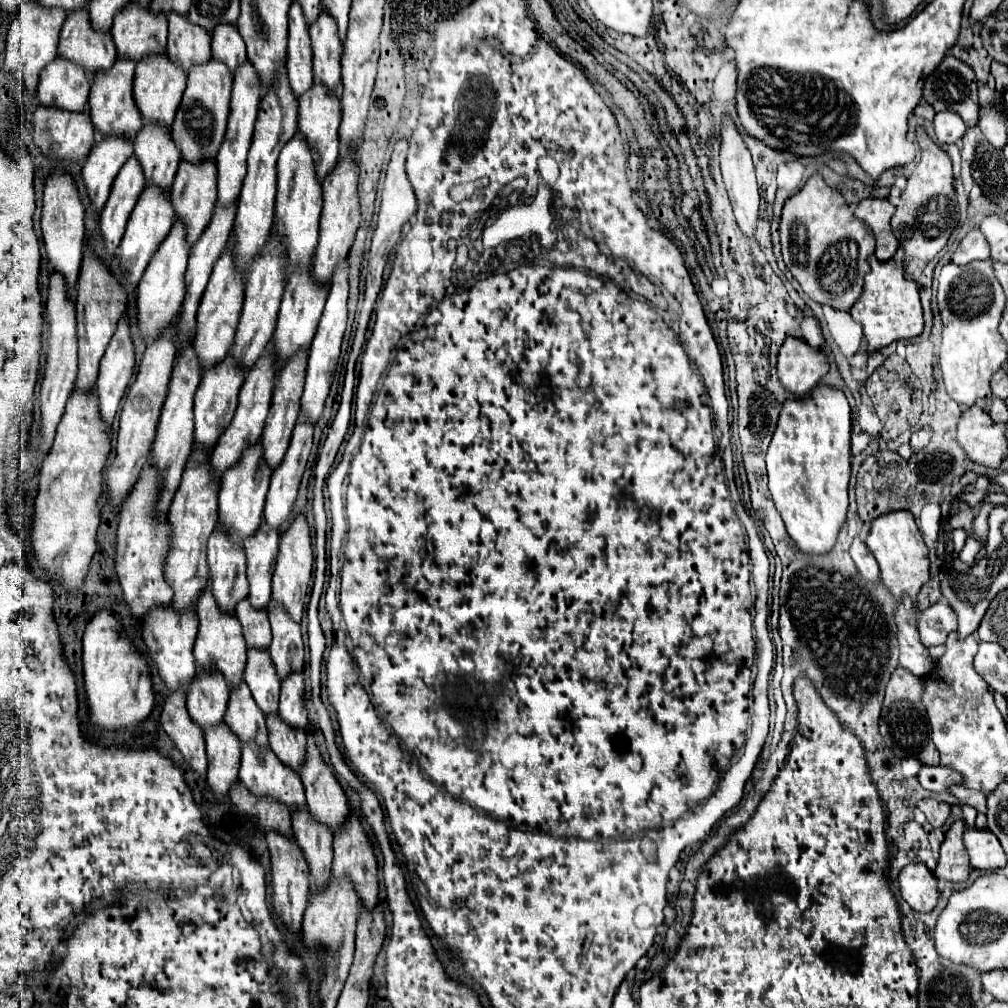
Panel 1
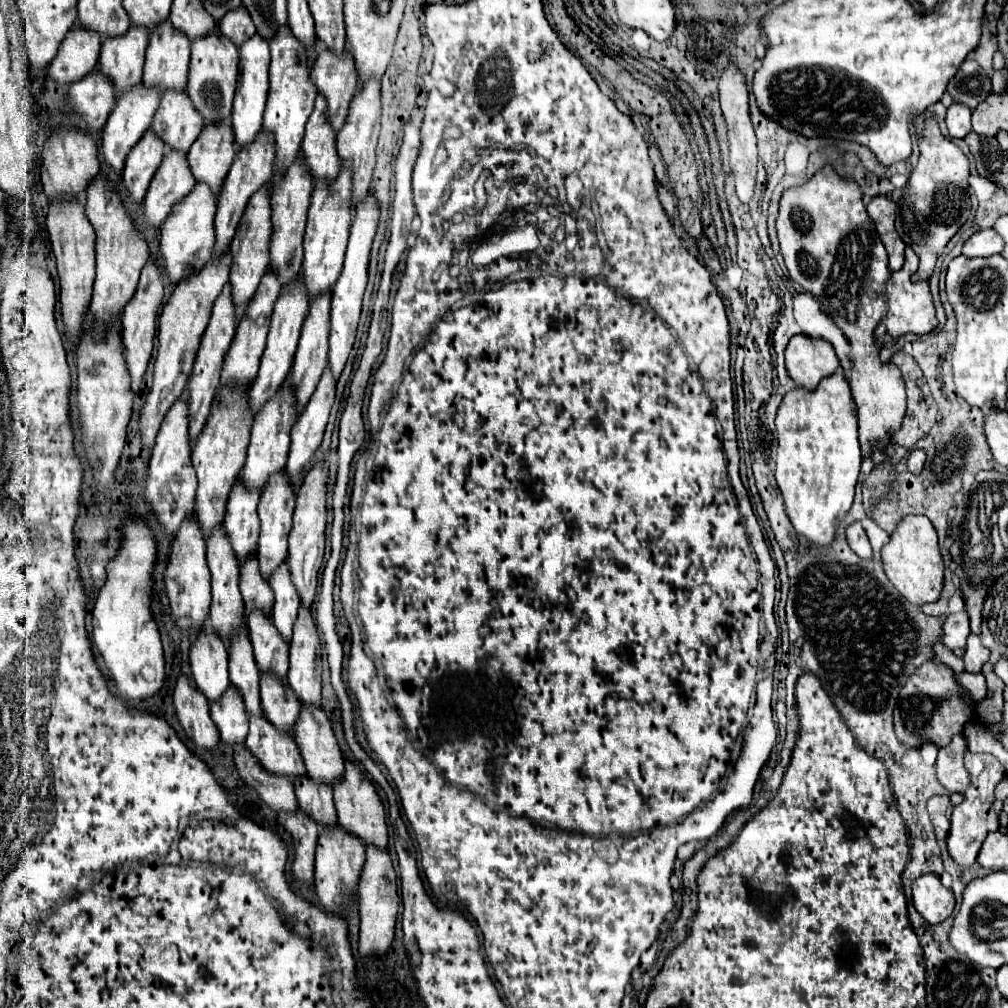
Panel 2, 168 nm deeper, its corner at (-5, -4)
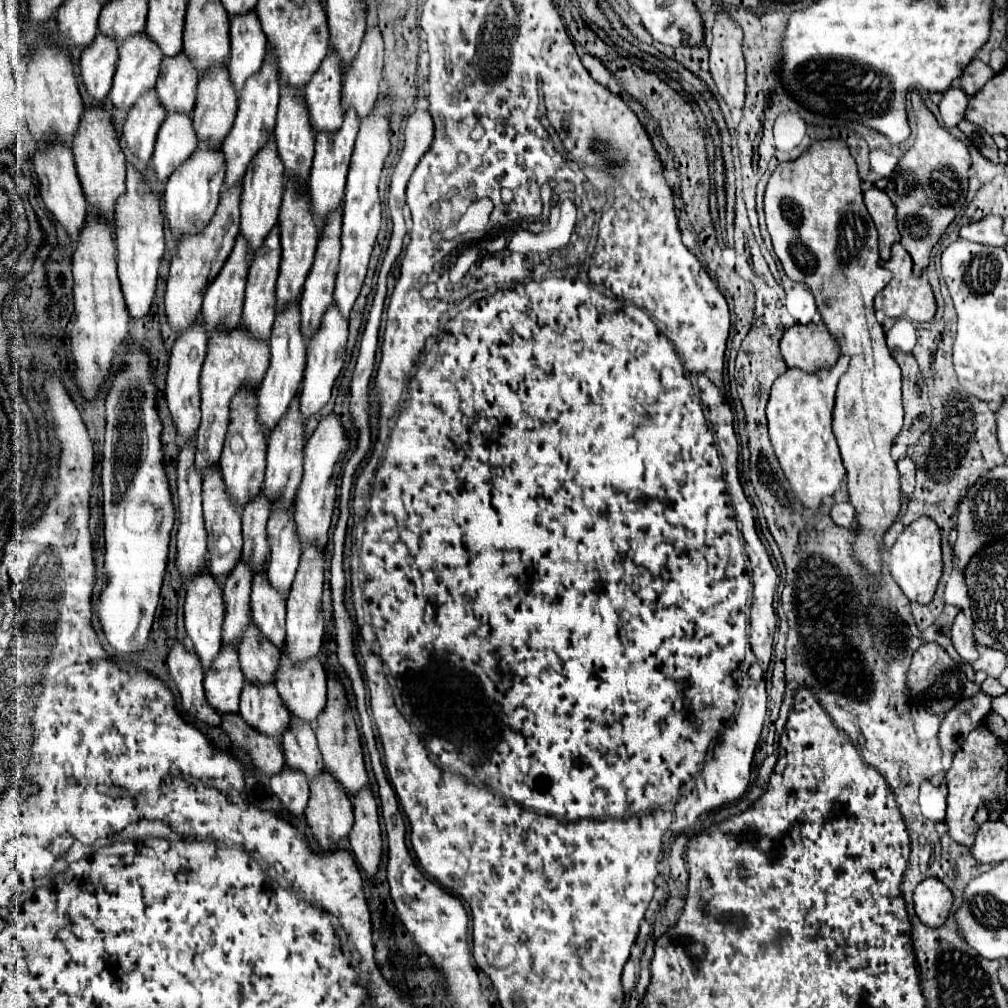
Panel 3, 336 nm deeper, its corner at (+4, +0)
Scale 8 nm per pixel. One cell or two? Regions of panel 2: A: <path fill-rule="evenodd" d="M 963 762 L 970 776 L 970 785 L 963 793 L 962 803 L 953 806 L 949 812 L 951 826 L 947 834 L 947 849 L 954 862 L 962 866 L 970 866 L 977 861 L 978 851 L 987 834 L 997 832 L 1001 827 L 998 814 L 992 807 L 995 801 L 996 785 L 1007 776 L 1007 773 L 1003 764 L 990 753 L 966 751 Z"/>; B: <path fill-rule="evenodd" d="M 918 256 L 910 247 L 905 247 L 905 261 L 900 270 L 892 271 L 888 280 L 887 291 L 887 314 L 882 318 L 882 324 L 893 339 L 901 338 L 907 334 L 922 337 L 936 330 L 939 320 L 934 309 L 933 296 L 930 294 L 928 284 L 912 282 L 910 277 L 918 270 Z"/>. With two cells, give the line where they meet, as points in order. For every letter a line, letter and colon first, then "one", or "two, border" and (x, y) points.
A: one
B: one

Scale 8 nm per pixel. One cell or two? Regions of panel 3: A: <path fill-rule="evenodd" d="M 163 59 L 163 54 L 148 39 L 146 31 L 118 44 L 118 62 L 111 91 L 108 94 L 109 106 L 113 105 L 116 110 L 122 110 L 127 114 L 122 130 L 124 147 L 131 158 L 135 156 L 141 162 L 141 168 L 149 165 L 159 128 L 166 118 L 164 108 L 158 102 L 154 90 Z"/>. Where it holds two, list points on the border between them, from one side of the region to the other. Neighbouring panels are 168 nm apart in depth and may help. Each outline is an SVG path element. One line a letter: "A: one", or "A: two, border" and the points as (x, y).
A: two, border (153, 90), (151, 89), (144, 94), (126, 113)

